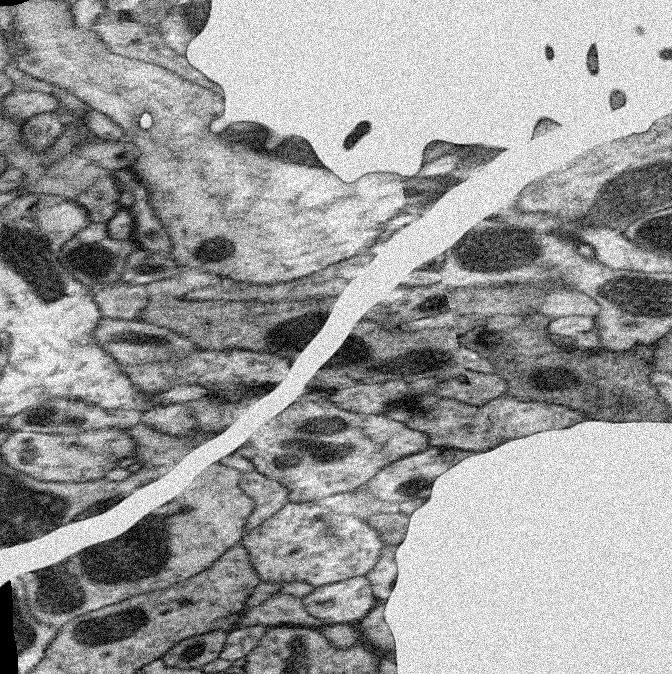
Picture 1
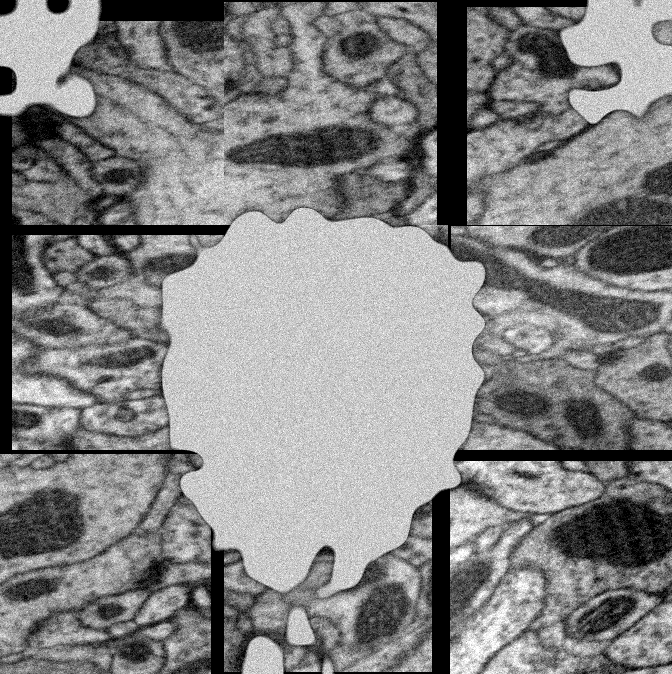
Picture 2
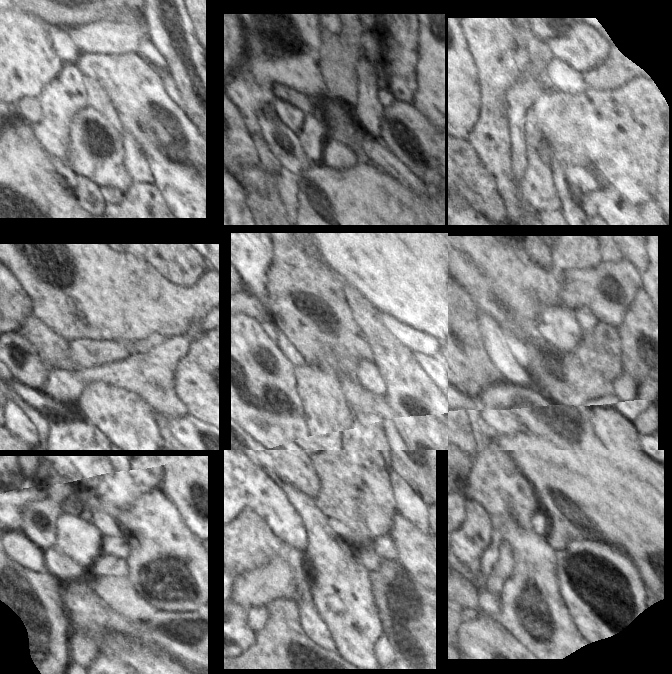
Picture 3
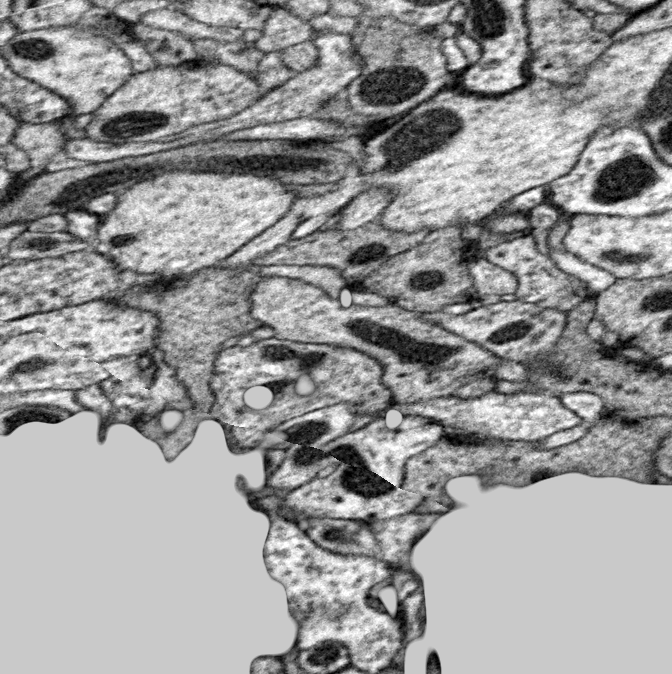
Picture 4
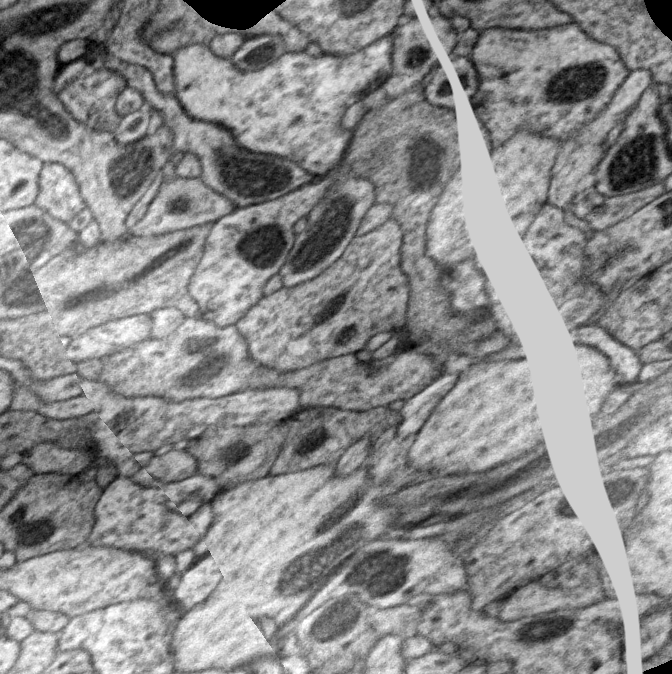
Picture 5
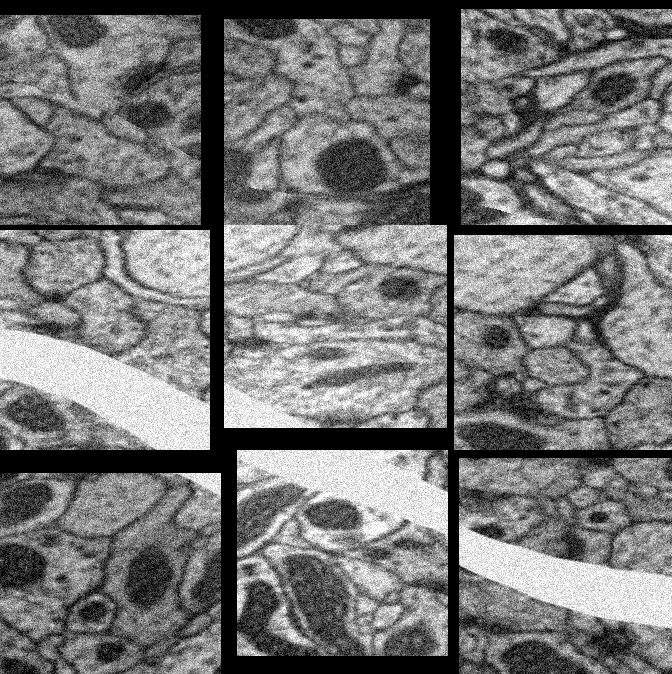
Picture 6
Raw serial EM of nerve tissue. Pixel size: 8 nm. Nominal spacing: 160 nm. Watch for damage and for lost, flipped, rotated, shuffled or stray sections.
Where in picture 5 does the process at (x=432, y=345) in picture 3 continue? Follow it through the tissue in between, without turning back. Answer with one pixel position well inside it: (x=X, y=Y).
(x=411, y=416)

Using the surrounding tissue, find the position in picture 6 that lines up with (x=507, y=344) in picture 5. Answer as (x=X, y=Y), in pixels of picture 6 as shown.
(x=158, y=299)

